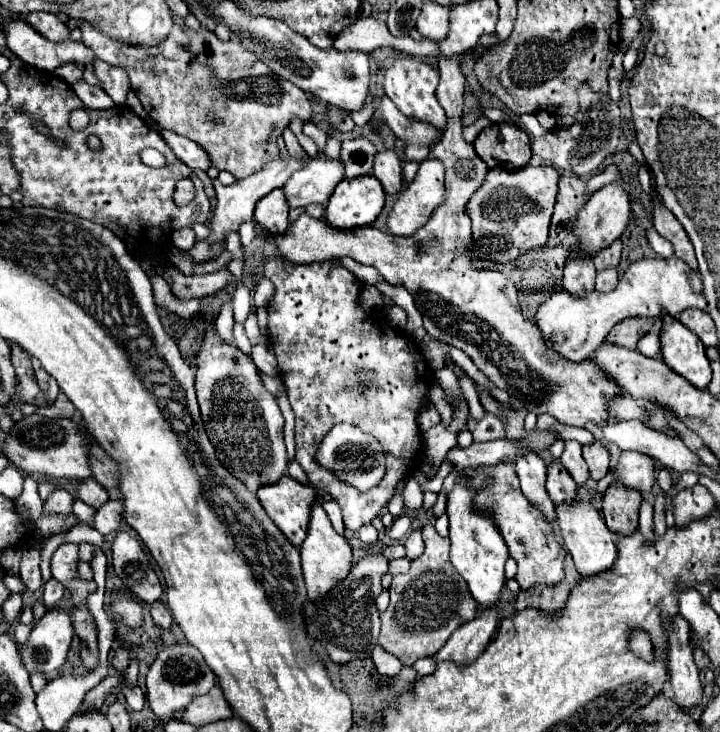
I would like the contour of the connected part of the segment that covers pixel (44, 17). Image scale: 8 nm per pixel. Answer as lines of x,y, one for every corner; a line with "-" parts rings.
30,12
28,16
18,16
20,20
24,20
26,24
30,24
34,30
38,30
40,34
44,34
46,38
52,38
52,42
60,42
68,36
68,26
62,24
54,14
48,12

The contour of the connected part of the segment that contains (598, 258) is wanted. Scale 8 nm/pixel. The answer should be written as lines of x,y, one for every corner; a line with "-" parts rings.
618,238
610,246
598,250
594,254
594,264
596,264
598,270
604,270
604,266
618,266
620,254
622,254
622,240

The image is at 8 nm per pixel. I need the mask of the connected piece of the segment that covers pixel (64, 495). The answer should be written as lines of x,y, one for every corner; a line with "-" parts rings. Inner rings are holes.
58,490
54,492
46,502
44,502
44,508
48,512
58,512
58,514
70,514
72,512
72,502
74,498
66,492
66,490

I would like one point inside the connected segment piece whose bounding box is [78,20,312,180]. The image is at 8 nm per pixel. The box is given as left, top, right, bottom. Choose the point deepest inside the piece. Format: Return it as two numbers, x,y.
180,82

